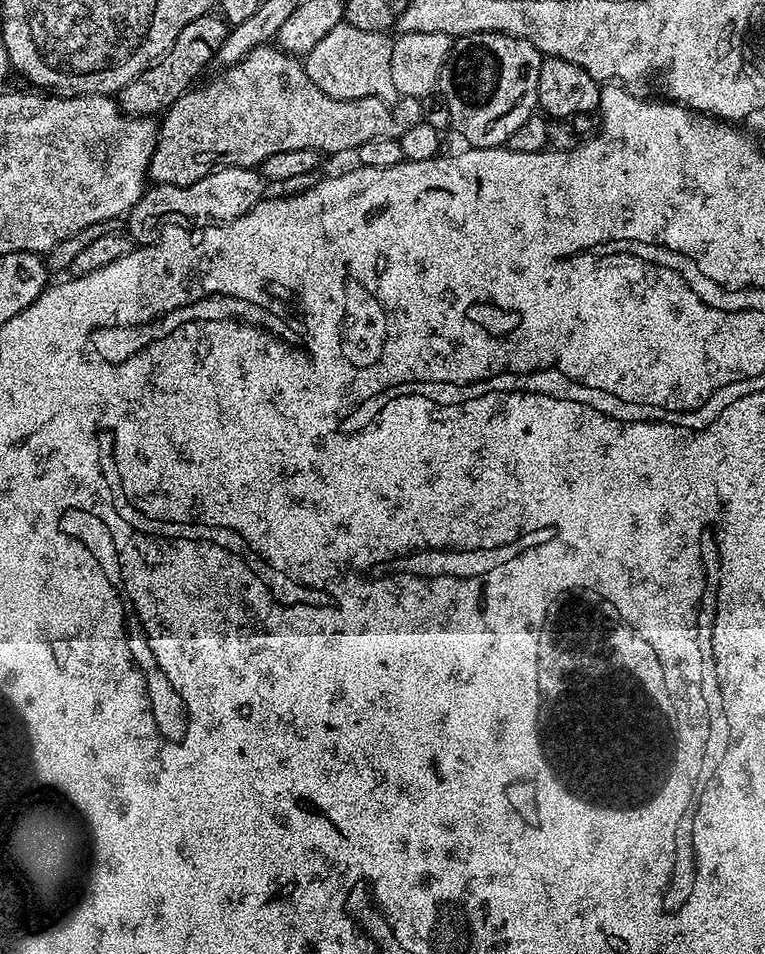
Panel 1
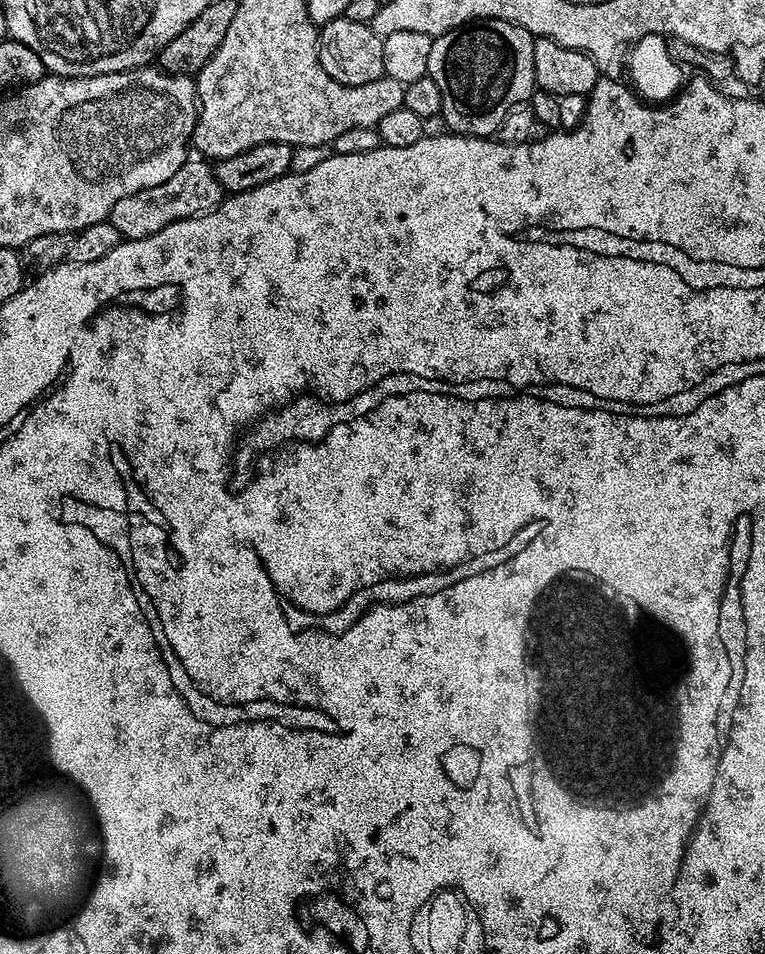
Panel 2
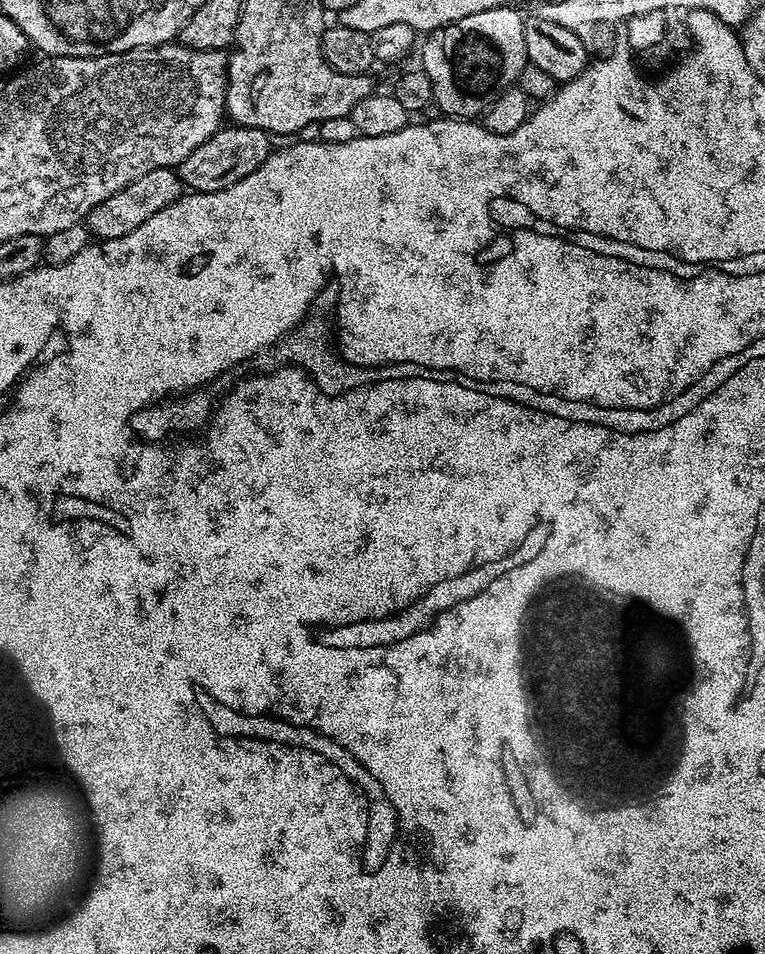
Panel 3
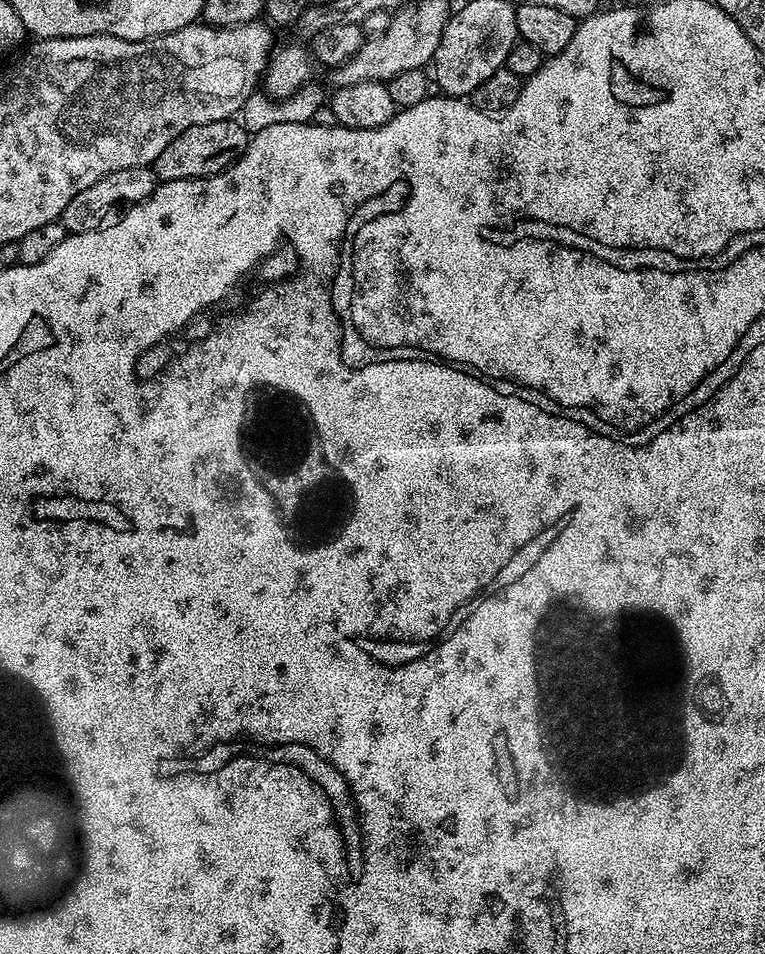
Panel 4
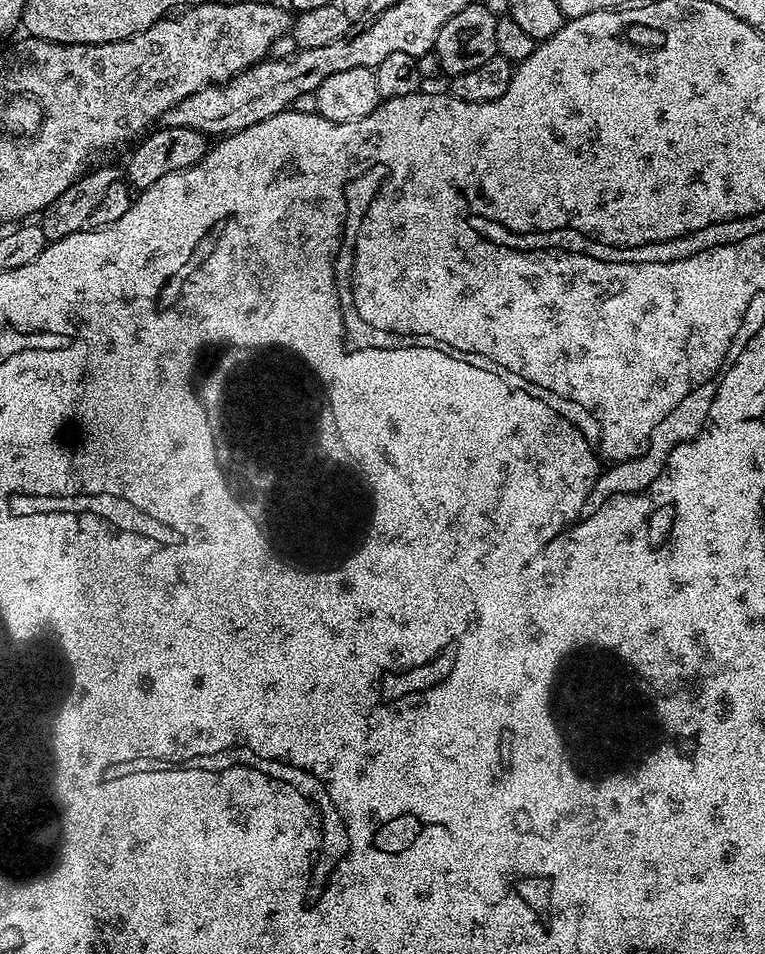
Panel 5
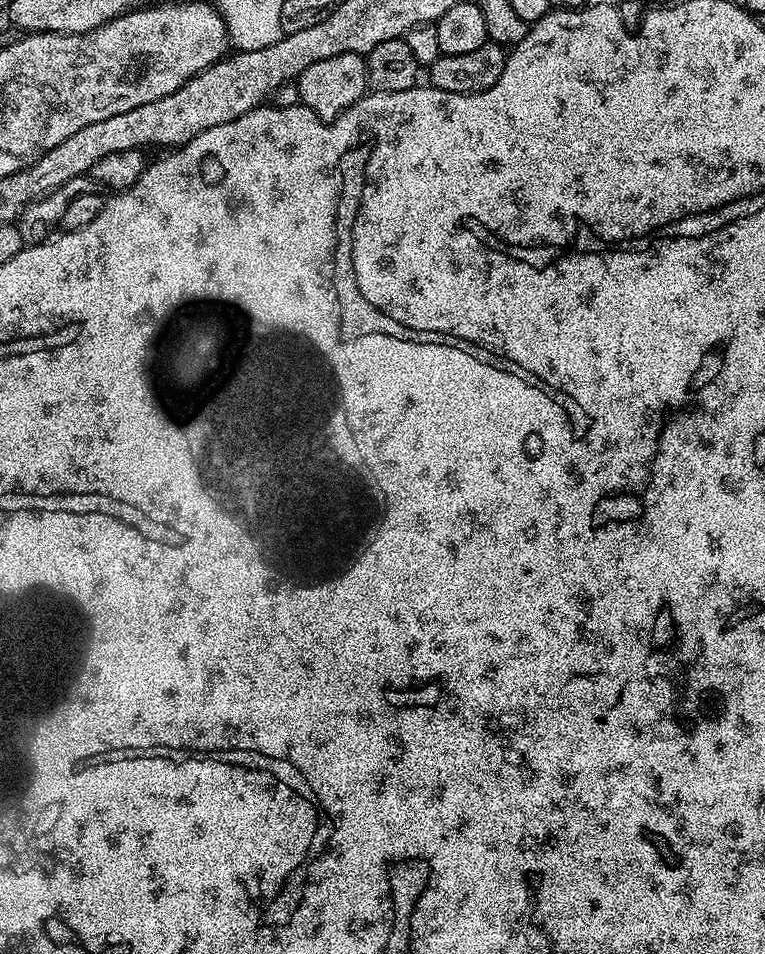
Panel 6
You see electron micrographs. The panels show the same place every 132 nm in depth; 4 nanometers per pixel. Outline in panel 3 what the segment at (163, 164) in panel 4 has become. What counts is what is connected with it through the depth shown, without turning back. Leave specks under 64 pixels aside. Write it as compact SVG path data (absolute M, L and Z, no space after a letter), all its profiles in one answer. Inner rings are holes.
M221 126L190 158L186 158L179 166L180 182L185 189L194 192L213 192L214 190L226 190L226 186L234 186L246 174L250 174L274 150L269 133L260 128L241 128L239 126Z

